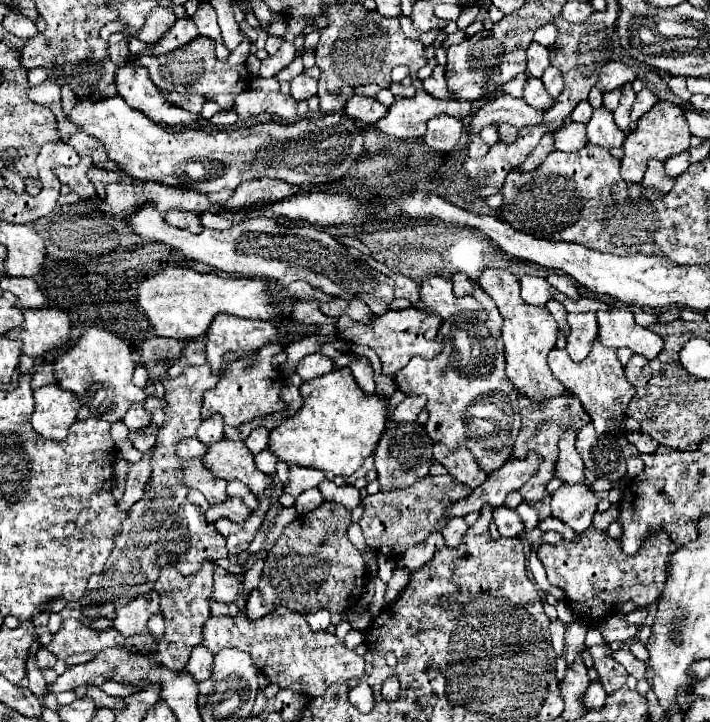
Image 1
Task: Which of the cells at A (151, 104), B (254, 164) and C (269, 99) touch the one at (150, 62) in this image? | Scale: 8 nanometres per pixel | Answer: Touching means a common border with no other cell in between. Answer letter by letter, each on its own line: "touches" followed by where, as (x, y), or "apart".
A: touches (147, 73)
B: apart
C: touches (237, 96)

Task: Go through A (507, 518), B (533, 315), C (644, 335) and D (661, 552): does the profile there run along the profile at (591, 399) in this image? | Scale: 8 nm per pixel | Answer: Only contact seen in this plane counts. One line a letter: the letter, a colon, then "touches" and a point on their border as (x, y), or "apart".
A: apart
B: touches (558, 380)
C: touches (605, 345)
D: apart

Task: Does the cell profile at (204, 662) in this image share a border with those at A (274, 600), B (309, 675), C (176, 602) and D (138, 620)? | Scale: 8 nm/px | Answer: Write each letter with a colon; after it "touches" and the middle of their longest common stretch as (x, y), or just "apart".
A: apart
B: touches (208, 648)
C: touches (189, 655)
D: apart

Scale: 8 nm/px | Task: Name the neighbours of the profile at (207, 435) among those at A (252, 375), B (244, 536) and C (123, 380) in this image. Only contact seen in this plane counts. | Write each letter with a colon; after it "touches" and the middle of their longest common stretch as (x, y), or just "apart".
A: touches (218, 414)
B: apart
C: apart

